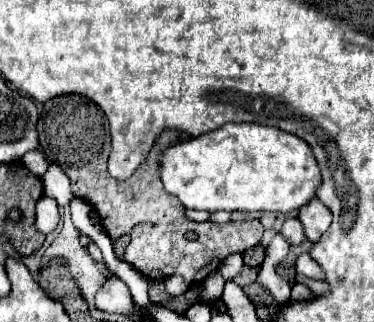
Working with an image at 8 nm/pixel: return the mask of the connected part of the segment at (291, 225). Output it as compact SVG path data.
M286 218L286 222L282 224L280 234L282 234L282 236L288 240L288 244L292 244L292 246L300 244L300 242L306 238L306 236L304 236L304 230L302 230L302 224L300 224L298 218Z

